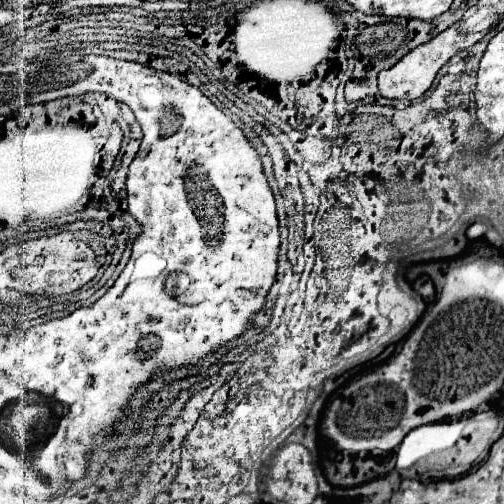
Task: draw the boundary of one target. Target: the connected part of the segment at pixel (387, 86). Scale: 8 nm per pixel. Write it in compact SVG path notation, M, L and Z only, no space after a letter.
M454 28L454 32L440 32L436 38L432 38L430 42L410 50L406 56L402 56L392 68L388 70L382 70L378 74L378 90L380 90L380 96L384 98L390 98L390 100L396 100L396 98L404 98L404 100L416 100L420 98L430 86L432 86L432 80L434 76L438 74L438 70L442 68L444 62L448 62L456 52L476 44L486 32L478 32L478 34L466 34L466 36L460 36L458 34L458 28Z

